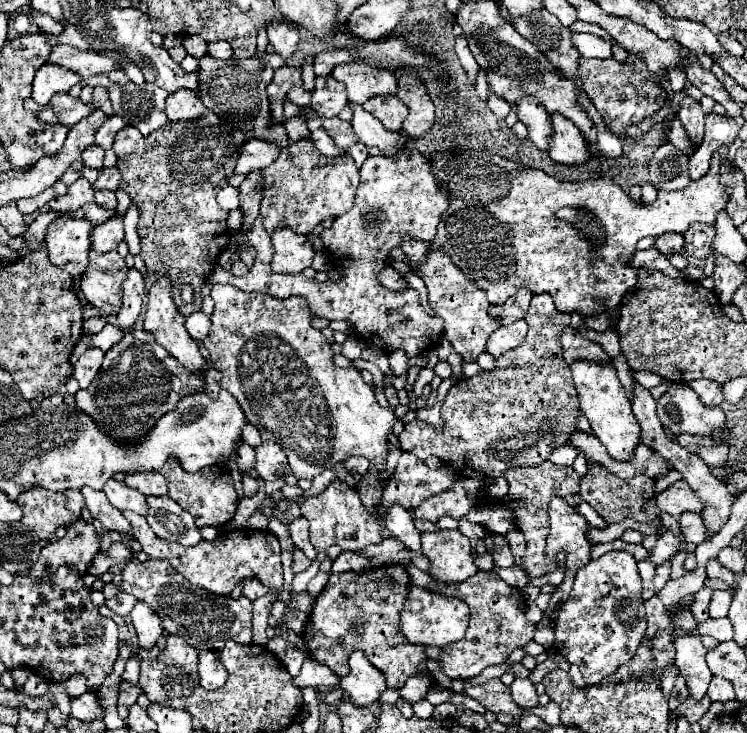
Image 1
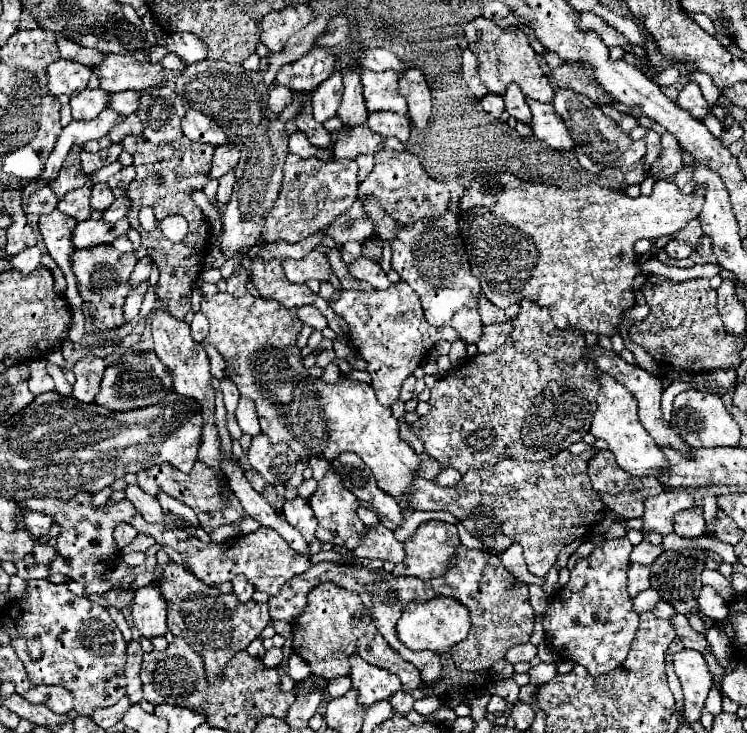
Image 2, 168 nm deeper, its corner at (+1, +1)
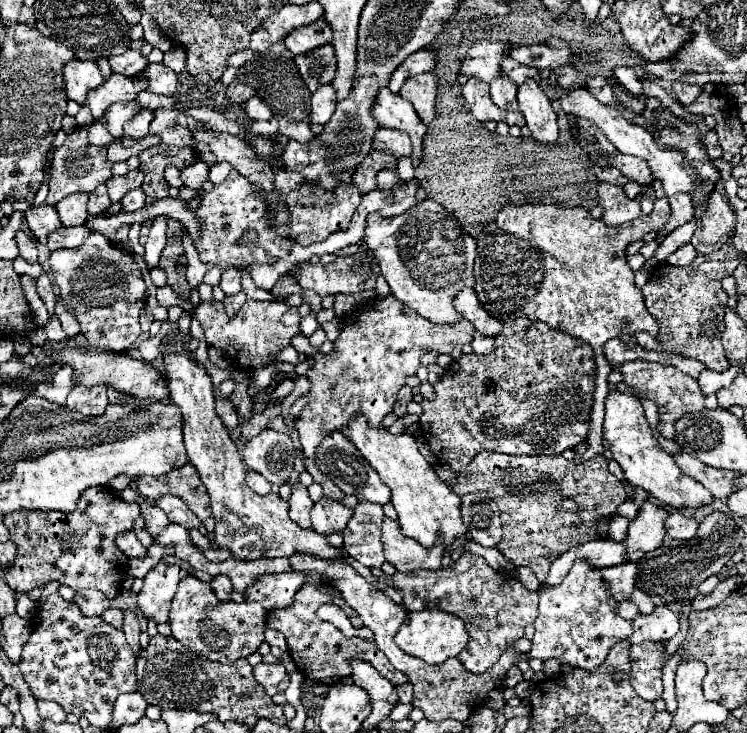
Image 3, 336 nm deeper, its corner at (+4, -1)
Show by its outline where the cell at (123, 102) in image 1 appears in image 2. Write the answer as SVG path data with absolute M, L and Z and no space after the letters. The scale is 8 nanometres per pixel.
M165 84L141 94L141 106L135 114L143 118L143 136L153 144L161 144L179 140L183 136L181 120L185 118L185 112L183 100L171 86Z

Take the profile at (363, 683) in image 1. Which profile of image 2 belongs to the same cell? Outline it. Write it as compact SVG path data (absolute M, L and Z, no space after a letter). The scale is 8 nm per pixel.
M351 656L349 664L353 688L359 692L357 698L363 706L371 706L379 700L389 700L397 692L405 692L401 680L389 670L373 666L359 656Z

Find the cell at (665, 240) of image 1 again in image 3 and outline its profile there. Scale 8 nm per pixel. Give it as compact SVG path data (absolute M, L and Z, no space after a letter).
M684 244L682 248L678 248L676 252L672 252L672 256L668 256L668 264L672 266L686 266L696 258L696 250L692 244Z

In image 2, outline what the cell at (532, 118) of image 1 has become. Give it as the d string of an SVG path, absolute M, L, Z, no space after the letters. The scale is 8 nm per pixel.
M509 84L507 90L505 90L505 110L517 118L519 122L531 122L531 112L529 112L529 106L527 106L527 96L519 90L519 86L515 84Z

